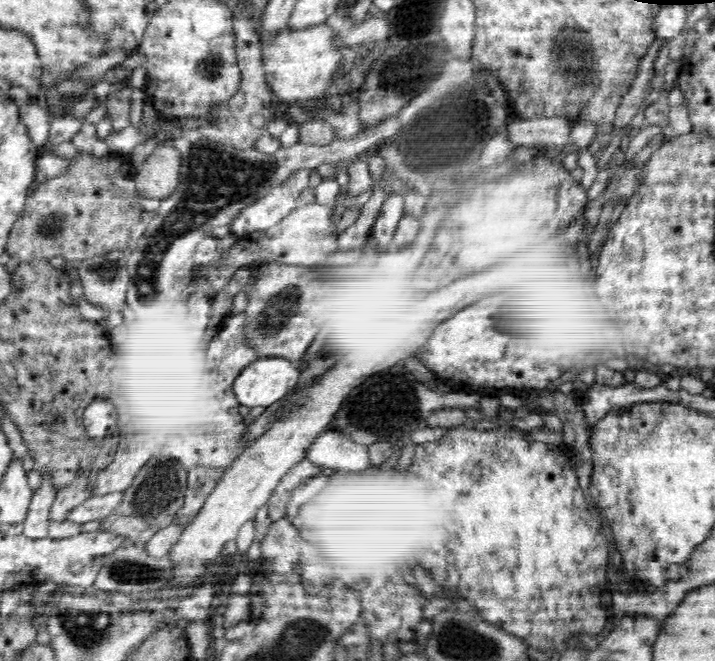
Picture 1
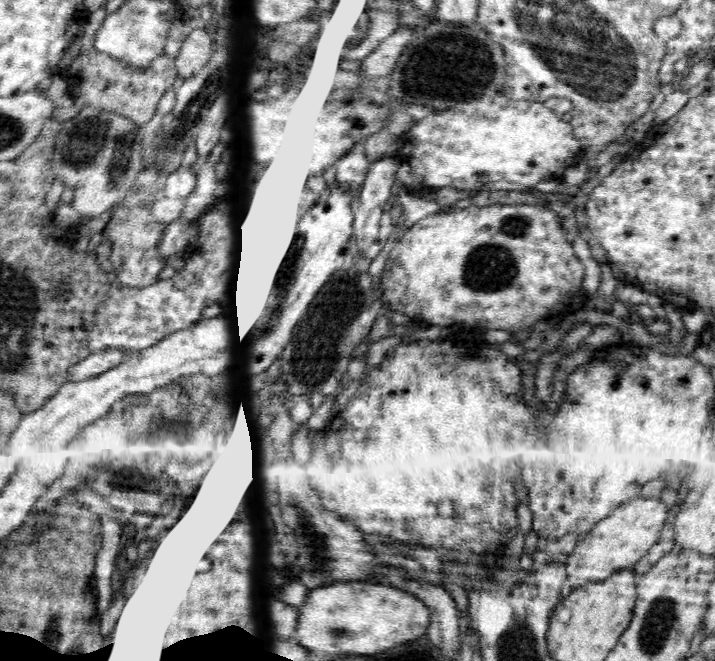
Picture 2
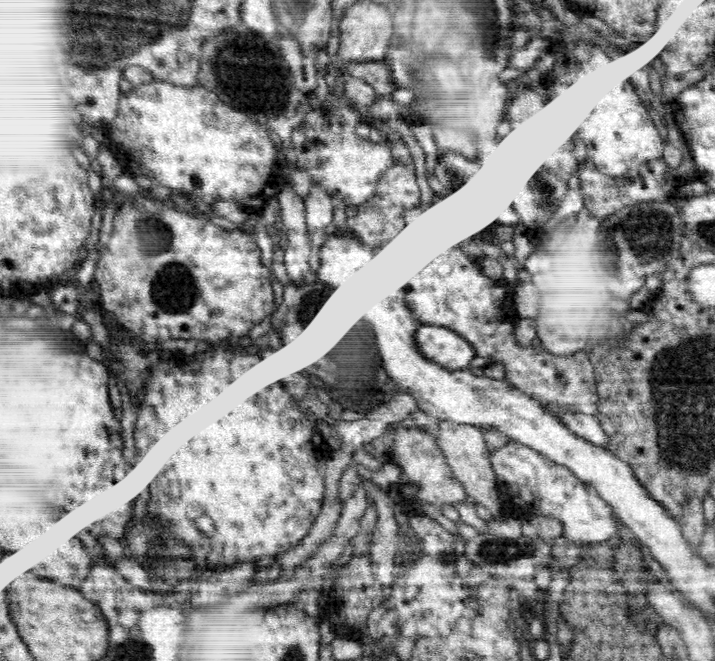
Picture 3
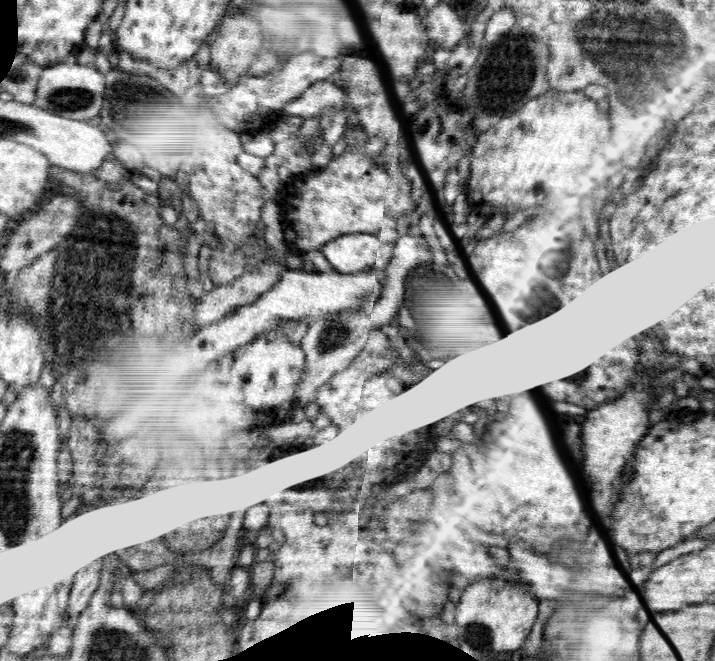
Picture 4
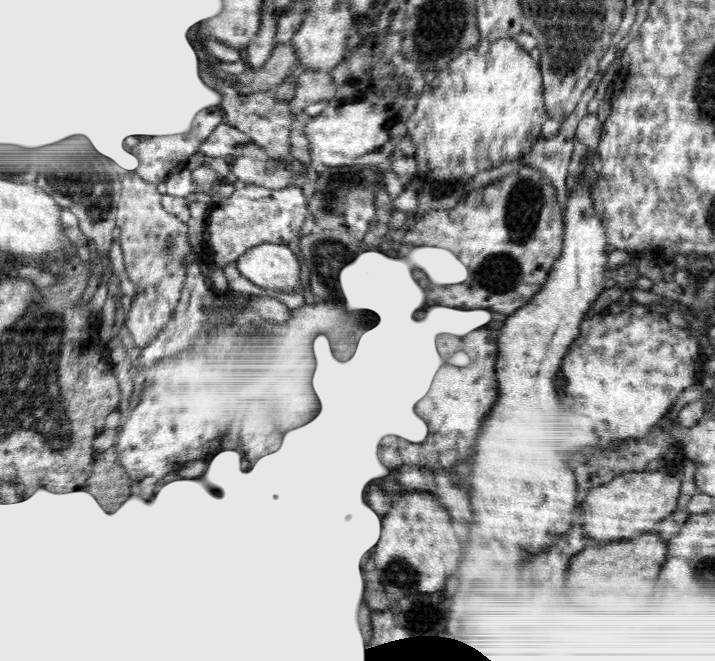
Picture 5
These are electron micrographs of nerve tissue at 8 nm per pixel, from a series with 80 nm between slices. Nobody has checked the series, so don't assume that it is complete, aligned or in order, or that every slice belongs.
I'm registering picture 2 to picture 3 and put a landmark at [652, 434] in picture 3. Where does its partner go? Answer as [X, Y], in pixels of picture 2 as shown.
[41, 354]

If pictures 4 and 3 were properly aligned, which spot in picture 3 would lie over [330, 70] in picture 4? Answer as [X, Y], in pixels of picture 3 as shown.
[444, 139]

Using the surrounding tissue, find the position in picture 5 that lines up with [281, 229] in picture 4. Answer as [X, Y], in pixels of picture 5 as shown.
[197, 260]

